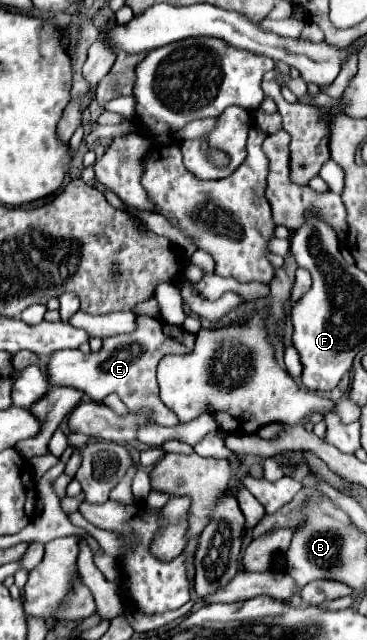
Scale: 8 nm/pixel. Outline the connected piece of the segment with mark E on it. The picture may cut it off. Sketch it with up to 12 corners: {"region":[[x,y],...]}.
{"region":[[137,316],[99,352],[55,352],[49,382],[101,402],[115,392],[159,426],[179,418],[159,400],[163,354],[191,352],[195,334]]}

